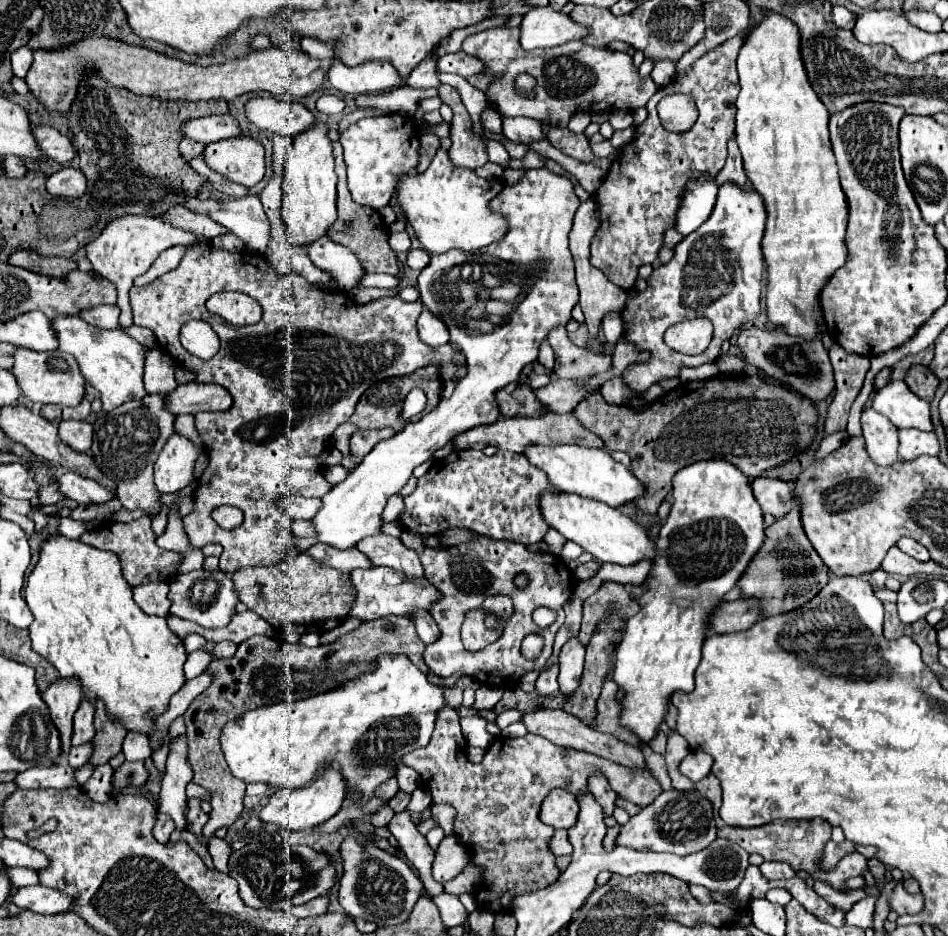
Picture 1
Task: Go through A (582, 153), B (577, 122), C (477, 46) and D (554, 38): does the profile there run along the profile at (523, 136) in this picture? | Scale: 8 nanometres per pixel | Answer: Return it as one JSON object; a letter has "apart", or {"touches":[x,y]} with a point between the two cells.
{"A":{"touches":[542,130]},"B":"apart","C":{"touches":[522,116]},"D":"apart"}

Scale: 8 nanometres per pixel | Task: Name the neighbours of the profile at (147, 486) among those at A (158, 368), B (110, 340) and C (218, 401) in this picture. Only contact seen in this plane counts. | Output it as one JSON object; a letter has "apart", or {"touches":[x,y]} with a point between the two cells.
{"A":{"touches":[157,393]},"B":{"touches":[124,402]},"C":{"touches":[167,407]}}

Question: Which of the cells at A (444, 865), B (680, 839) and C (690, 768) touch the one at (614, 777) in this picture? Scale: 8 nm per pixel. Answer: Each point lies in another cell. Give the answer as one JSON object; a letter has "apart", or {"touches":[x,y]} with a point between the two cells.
{"A":{"touches":[461,841]},"B":{"touches":[653,799]},"C":"apart"}

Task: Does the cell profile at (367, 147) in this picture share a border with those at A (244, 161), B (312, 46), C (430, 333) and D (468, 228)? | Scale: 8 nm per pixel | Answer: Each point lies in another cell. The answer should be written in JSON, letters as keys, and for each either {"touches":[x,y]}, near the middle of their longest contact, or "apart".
{"A":"apart","B":"apart","C":"apart","D":{"touches":[400,178]}}

